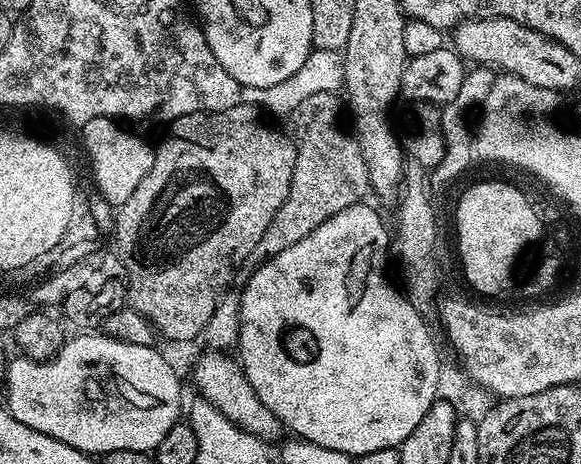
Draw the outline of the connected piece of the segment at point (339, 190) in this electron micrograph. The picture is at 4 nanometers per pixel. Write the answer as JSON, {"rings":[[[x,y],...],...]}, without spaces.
{"rings":[[[315,92],[315,96],[307,96],[307,100],[298,104],[287,116],[287,130],[297,149],[289,198],[283,200],[283,208],[279,208],[271,224],[267,224],[263,240],[259,240],[251,252],[250,263],[260,264],[283,252],[283,248],[297,244],[303,236],[311,236],[319,224],[343,212],[343,208],[358,205],[364,199],[361,197],[370,193],[369,165],[363,160],[356,137],[346,127],[346,131],[341,127],[343,106],[337,103],[337,97],[336,93]]]}

